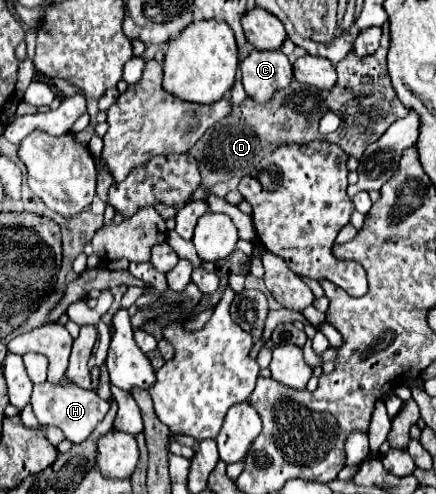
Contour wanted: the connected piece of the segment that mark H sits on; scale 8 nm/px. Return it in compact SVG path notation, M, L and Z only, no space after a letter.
M35 384L33 396L31 396L33 412L41 424L57 426L63 430L67 440L73 444L81 444L89 438L89 434L95 430L95 426L105 418L109 410L109 402L101 400L95 390L83 390L77 384Z

